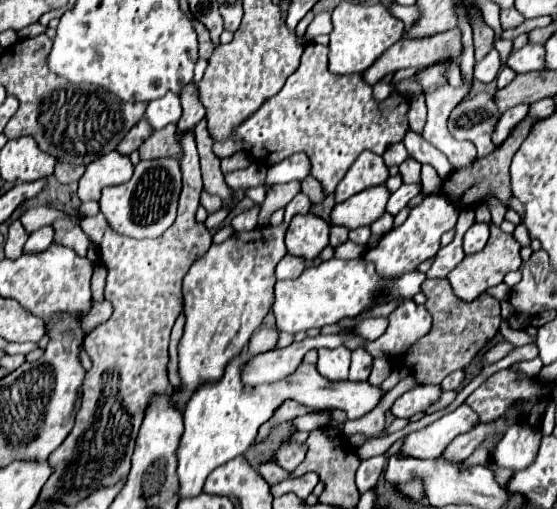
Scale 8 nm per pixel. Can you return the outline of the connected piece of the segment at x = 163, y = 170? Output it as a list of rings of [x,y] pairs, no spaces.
[[[156,158],[140,160],[134,166],[134,176],[118,186],[108,186],[102,190],[100,212],[106,216],[108,224],[124,236],[130,238],[158,238],[176,220],[176,206],[182,188],[180,160],[178,158]]]

